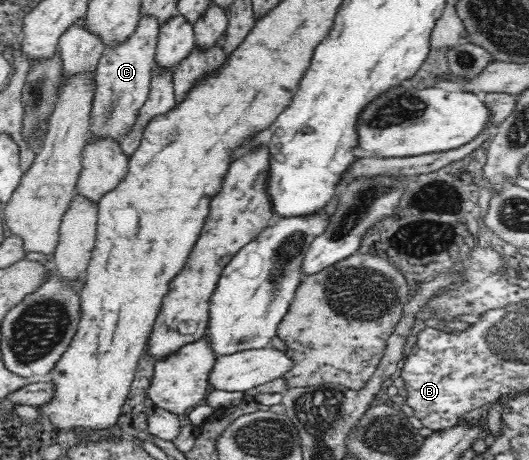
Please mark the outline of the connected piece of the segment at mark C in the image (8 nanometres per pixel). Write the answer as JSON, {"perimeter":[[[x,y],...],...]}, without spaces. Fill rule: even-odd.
{"perimeter":[[[142,16],[136,29],[123,43],[106,46],[95,69],[95,94],[92,107],[91,137],[109,135],[119,141],[135,123],[141,105],[150,91],[152,69],[159,39],[158,18]]]}

